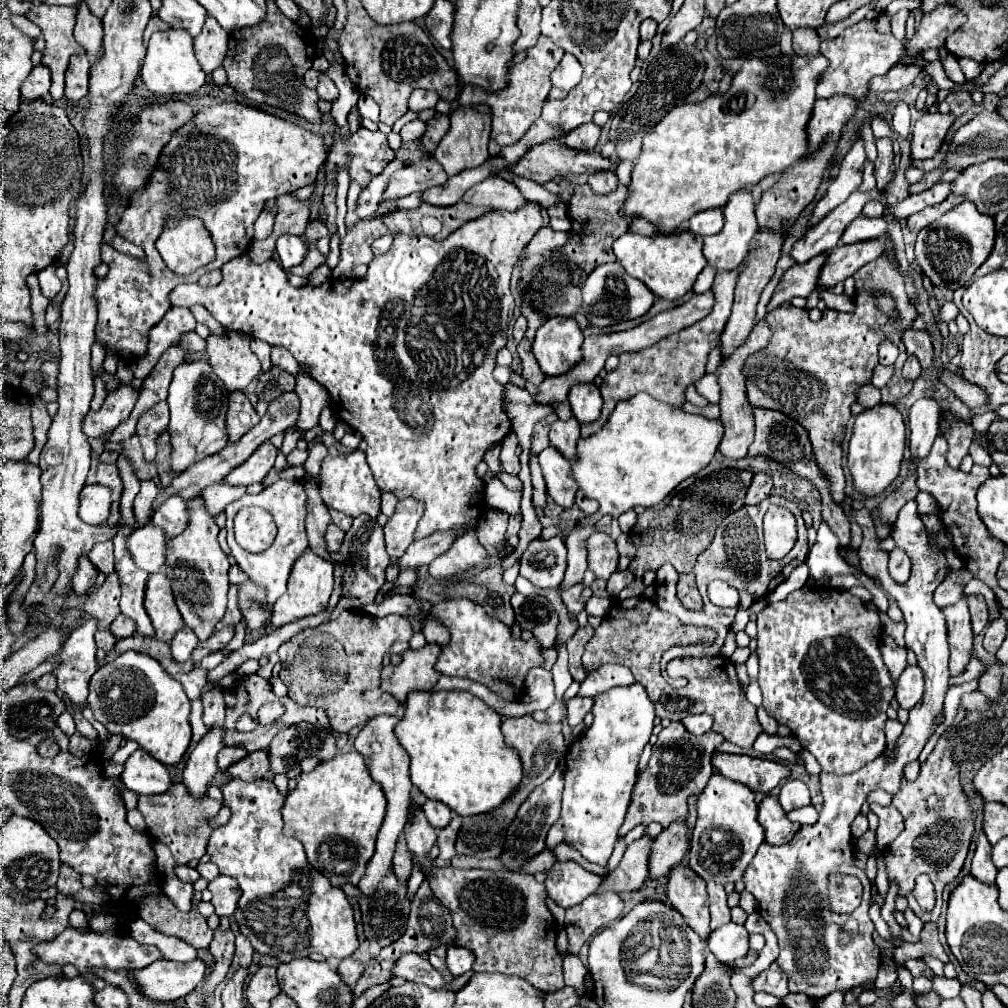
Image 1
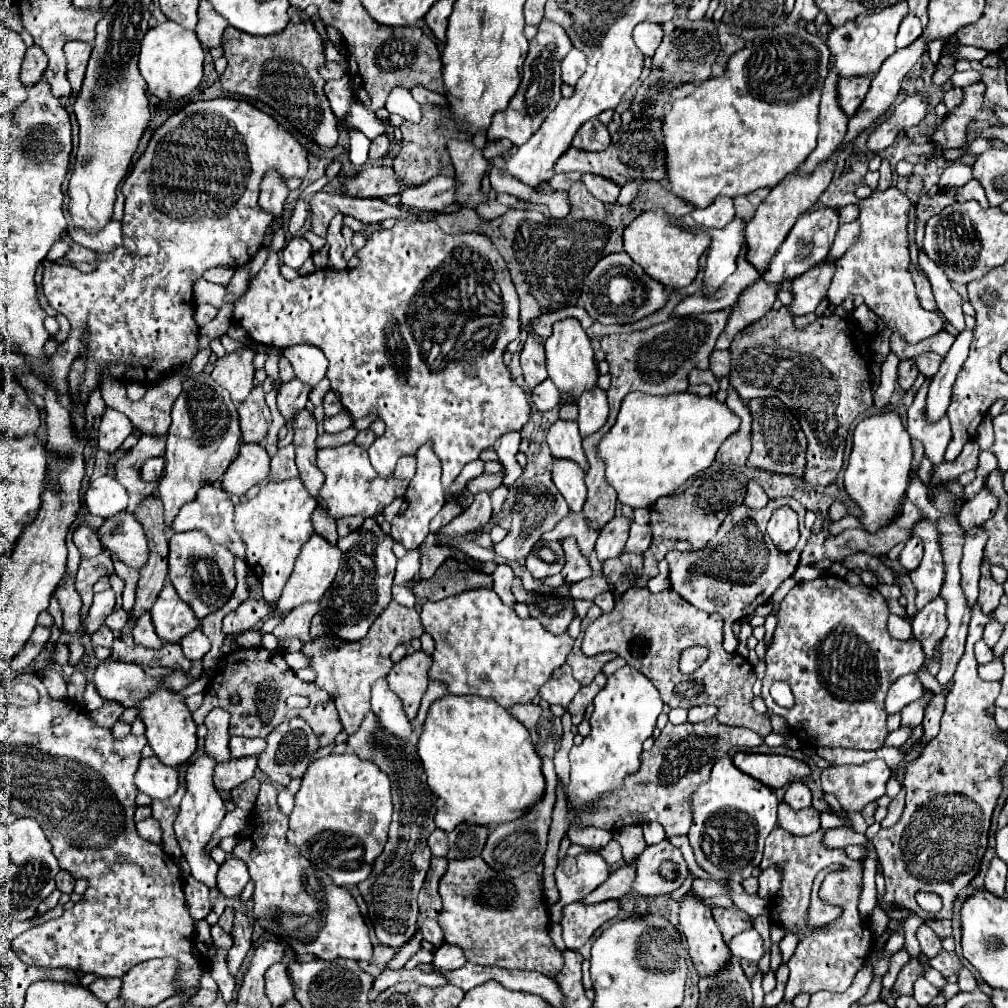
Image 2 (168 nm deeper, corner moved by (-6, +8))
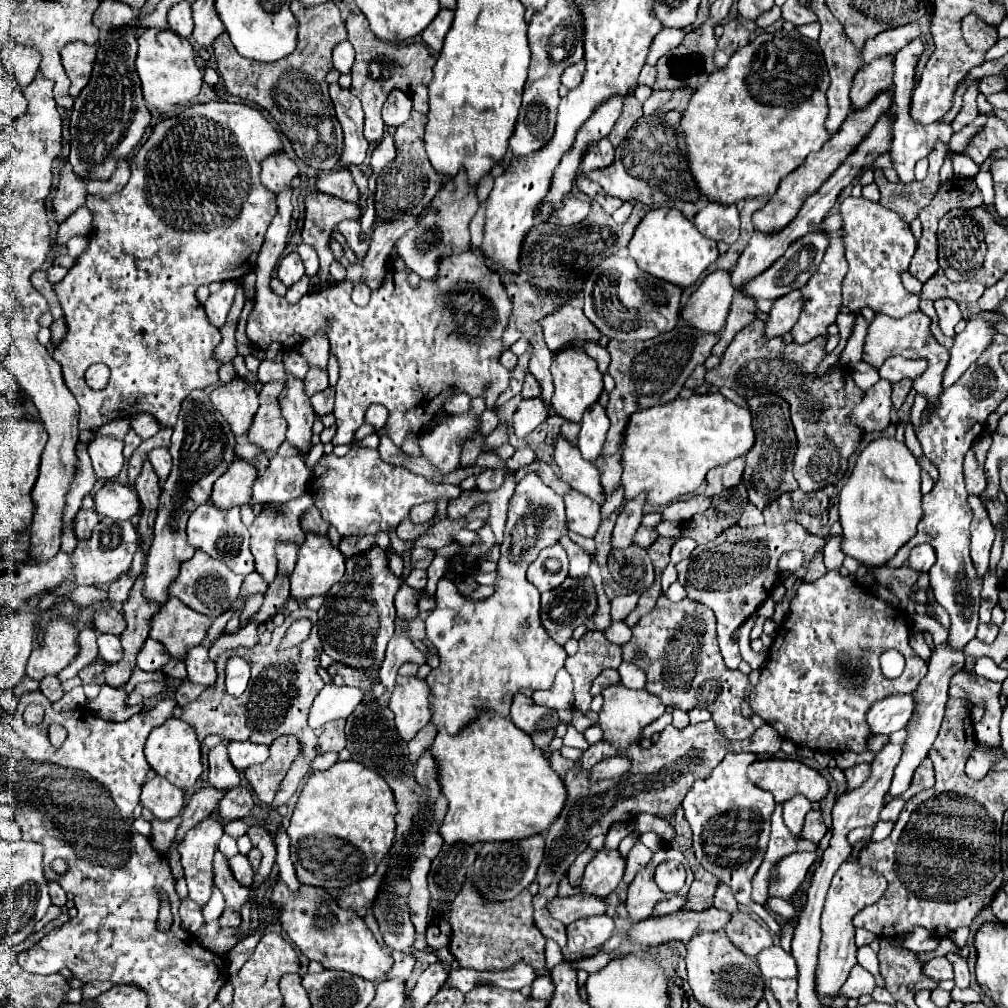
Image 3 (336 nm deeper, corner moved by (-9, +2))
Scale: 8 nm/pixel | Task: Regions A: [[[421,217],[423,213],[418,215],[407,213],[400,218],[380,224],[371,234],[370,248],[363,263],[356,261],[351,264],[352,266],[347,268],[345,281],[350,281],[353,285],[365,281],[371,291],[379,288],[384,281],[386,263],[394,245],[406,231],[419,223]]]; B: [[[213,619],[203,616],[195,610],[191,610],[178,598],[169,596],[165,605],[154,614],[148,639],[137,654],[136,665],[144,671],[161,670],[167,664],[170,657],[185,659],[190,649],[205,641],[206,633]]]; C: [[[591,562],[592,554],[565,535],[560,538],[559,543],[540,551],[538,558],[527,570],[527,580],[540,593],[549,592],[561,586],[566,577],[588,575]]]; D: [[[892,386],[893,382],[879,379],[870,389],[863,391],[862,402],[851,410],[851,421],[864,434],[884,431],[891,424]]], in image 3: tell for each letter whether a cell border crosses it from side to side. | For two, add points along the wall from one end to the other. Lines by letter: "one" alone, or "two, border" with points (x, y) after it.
A: one
B: two, border (149, 637), (159, 641), (171, 656)
C: two, border (560, 543), (568, 561), (569, 576)
D: one

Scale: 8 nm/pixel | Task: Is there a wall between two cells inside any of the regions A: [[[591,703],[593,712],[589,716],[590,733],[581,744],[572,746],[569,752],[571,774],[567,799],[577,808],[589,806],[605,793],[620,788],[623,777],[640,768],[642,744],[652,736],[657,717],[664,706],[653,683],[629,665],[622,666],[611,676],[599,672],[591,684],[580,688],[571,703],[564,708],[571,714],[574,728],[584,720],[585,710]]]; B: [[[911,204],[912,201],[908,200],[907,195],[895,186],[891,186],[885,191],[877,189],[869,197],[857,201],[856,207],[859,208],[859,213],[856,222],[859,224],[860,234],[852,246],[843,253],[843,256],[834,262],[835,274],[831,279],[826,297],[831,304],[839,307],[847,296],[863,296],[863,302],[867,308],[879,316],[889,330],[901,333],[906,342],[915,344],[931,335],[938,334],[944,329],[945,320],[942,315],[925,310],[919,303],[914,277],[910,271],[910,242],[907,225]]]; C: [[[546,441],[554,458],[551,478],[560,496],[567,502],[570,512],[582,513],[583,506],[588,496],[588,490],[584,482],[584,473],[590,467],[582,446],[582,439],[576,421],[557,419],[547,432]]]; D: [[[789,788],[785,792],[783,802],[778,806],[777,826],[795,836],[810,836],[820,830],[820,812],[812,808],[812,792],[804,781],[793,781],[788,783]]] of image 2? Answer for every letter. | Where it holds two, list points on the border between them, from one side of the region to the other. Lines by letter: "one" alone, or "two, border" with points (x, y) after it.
A: two, border (608, 676), (603, 686), (592, 699), (592, 702)
B: one
C: two, border (554, 459), (571, 459), (583, 473)
D: two, border (782, 802), (795, 810), (811, 806)

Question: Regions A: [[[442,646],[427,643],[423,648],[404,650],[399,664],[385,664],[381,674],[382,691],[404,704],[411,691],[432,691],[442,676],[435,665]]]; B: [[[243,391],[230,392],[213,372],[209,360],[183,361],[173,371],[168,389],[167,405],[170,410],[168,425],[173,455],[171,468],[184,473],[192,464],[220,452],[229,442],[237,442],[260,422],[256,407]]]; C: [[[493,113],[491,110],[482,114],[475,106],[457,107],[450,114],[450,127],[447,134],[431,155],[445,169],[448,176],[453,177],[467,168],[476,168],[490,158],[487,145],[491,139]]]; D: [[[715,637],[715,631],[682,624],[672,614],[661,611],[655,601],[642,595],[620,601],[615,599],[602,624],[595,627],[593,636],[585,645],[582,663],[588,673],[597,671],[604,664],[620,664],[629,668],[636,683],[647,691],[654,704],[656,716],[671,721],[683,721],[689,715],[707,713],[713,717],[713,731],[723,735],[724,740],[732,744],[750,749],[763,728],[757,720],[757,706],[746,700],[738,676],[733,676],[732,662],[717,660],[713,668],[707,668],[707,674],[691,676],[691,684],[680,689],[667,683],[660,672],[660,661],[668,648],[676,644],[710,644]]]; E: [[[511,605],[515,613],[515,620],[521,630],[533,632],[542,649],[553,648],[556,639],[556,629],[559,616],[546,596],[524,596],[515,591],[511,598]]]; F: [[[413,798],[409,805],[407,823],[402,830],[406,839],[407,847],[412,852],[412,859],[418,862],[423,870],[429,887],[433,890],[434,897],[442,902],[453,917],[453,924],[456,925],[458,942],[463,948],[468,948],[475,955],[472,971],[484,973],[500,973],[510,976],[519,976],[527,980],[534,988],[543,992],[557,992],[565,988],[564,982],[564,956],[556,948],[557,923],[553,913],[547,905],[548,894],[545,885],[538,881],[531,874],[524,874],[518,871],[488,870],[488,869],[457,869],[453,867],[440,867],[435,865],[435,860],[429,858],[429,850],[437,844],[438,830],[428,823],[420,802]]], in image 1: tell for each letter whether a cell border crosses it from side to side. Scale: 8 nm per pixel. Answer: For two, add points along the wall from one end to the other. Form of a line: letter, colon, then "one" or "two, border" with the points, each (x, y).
A: one
B: two, border (230, 392), (227, 398), (225, 414), (225, 429), (229, 441)
C: one
D: one
E: one
F: one

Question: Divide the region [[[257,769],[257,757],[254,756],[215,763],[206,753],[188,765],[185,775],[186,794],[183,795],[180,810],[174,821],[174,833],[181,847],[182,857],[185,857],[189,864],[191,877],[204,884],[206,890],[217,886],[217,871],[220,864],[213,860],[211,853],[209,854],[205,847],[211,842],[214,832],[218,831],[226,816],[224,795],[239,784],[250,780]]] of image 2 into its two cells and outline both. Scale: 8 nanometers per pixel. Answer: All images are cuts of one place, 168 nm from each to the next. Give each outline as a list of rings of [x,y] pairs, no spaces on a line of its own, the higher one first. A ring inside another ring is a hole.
[[[206,753],[188,765],[185,775],[186,794],[183,795],[180,810],[174,821],[175,837],[181,847],[182,857],[185,857],[189,864],[191,877],[204,884],[206,890],[217,886],[217,871],[220,864],[213,860],[211,853],[209,854],[205,847],[211,842],[214,832],[218,831],[227,813],[225,796],[220,791],[216,791],[215,786],[212,785],[215,766],[215,761]]]
[[[257,757],[231,759],[226,763],[216,763],[213,771],[212,785],[223,795],[253,777],[258,769]]]

